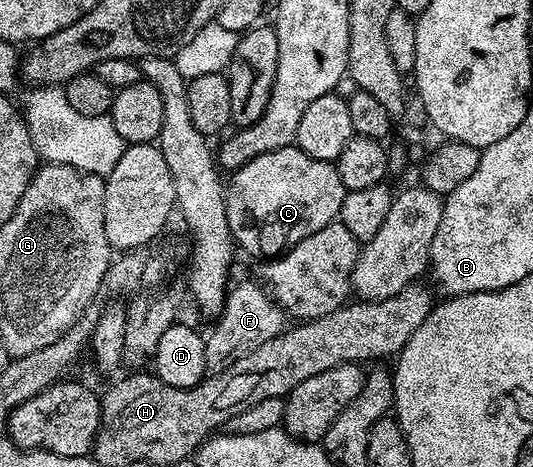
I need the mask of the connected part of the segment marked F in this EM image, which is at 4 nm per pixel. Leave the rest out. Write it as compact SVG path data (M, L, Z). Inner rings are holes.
M240 282L229 289L221 315L215 321L214 333L205 337L206 367L211 373L226 370L285 329L285 311L261 283L255 282Z

